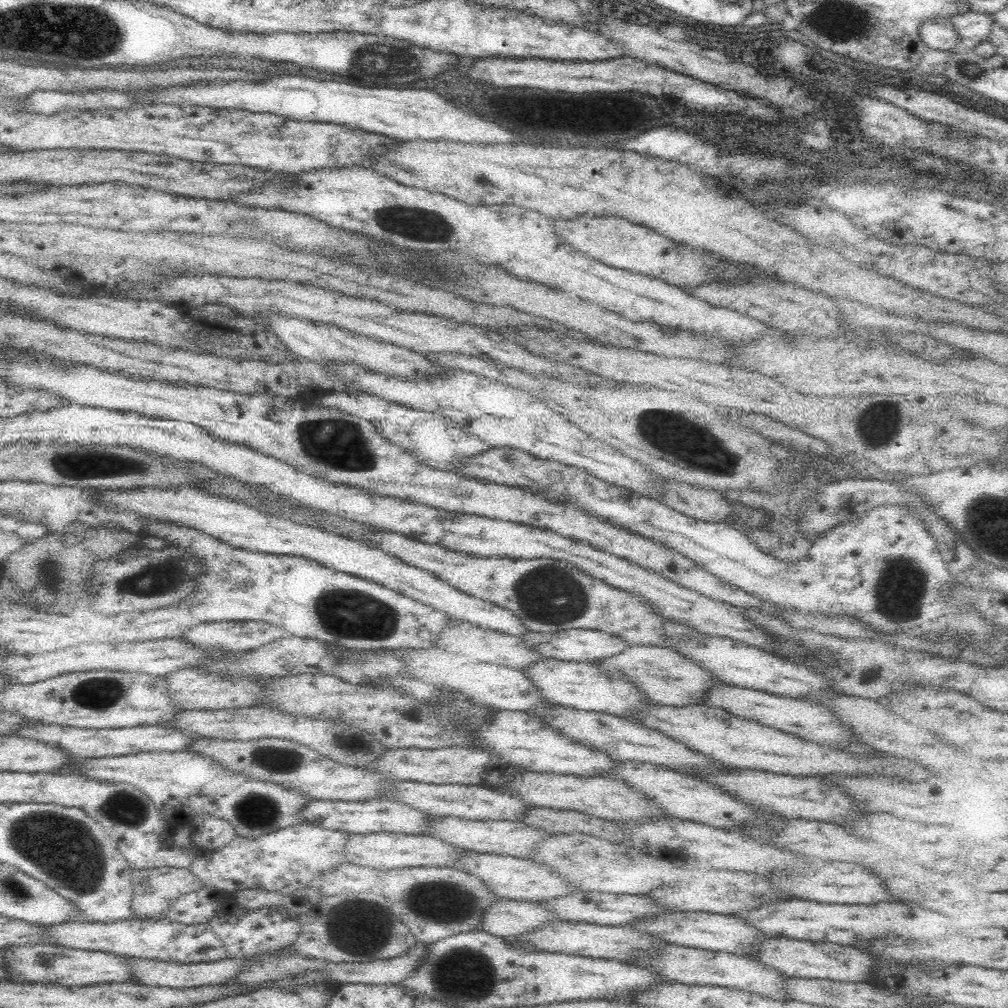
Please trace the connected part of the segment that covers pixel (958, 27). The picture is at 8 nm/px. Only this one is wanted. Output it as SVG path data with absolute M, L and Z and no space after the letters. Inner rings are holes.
M962 12L949 18L958 35L959 46L973 50L983 40L988 40L993 16L986 13Z

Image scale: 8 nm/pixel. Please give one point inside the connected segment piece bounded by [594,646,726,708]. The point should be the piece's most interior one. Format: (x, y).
(666, 677)

